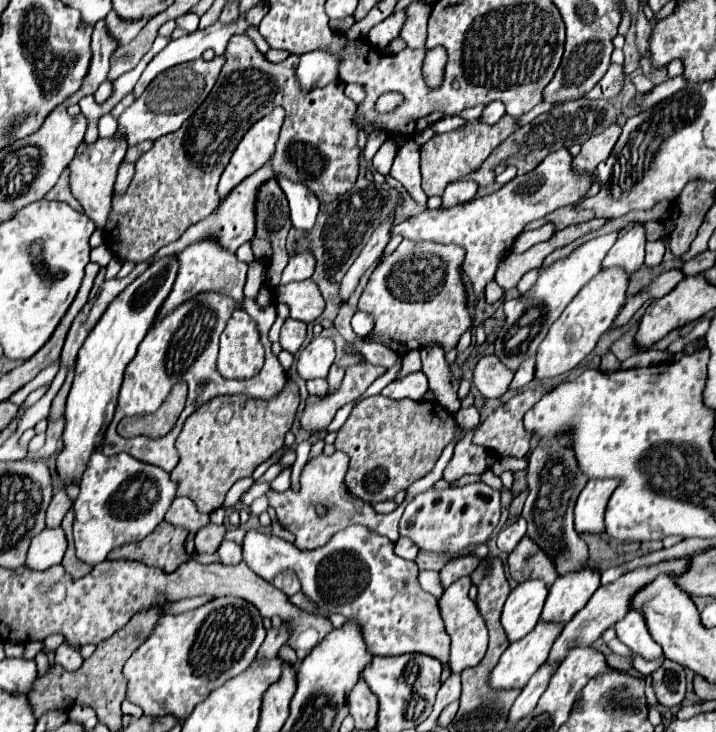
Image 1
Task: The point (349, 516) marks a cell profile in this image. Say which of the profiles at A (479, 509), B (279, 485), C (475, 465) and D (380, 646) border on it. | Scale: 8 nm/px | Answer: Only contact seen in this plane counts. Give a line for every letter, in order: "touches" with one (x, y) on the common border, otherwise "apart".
A: touches (407, 504)
B: touches (277, 490)
C: touches (452, 456)
D: touches (342, 530)

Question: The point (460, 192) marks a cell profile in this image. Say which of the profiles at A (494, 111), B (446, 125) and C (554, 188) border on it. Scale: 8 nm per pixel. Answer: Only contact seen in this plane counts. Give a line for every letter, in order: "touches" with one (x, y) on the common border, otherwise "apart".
A: apart
B: apart
C: touches (457, 204)

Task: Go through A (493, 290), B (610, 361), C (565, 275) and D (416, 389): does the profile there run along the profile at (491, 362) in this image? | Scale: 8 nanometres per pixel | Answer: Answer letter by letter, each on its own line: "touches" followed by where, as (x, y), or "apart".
A: apart
B: apart
C: touches (503, 363)
D: apart

